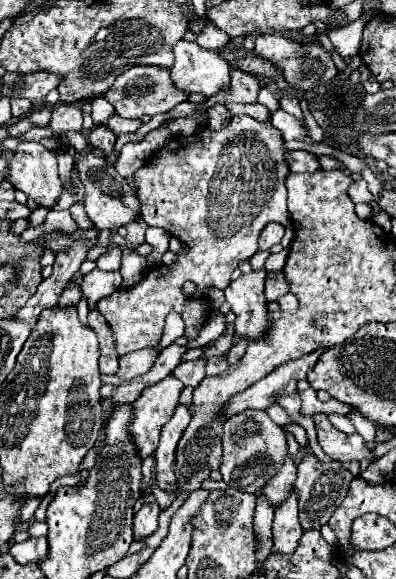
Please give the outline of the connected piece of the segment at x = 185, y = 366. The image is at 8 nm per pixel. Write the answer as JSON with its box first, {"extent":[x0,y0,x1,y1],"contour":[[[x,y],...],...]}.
{"extent":[172,359,206,387],"contour":[[[196,359],[196,361],[184,361],[182,365],[178,365],[172,375],[176,379],[180,379],[184,385],[188,387],[196,387],[204,375],[206,375],[206,359]]]}

